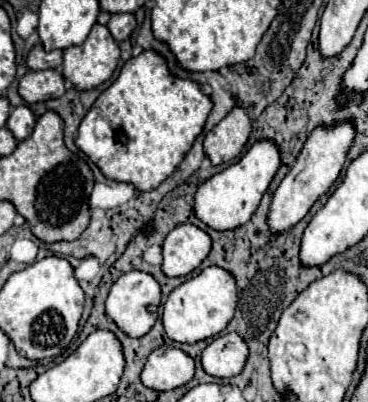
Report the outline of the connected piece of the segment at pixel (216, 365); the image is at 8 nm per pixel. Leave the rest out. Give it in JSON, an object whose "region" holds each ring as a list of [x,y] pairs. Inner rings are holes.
{"region":[[[237,334],[217,336],[201,354],[203,370],[215,378],[237,376],[247,360],[247,344]]]}

